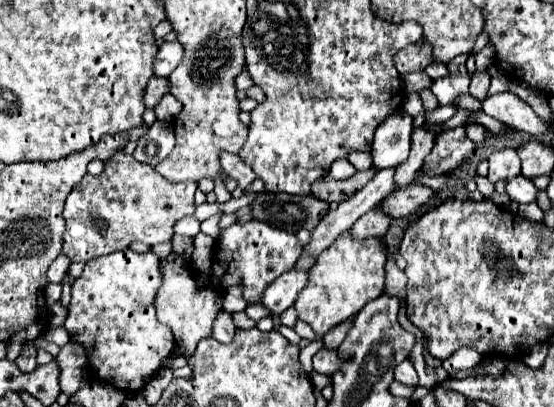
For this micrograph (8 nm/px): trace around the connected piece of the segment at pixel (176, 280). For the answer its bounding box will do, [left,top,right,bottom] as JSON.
[155,253,221,357]

